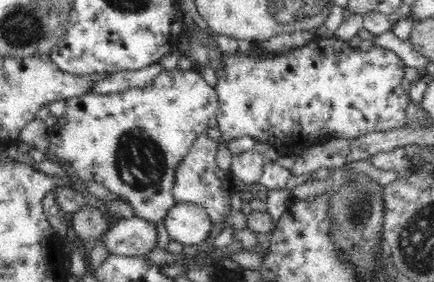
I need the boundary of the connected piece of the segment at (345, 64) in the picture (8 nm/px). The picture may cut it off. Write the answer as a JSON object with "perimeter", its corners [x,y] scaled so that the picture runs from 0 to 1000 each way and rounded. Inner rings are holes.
{"perimeter":[[[737,135],[645,191],[597,191],[597,167],[599,152],[553,145],[546,181],[512,195],[516,238],[500,255],[495,301],[502,337],[498,415],[509,472],[502,507],[523,511],[537,493],[574,482],[592,504],[622,511],[645,553],[684,553],[758,493],[809,493],[859,465],[938,450],[933,394],[945,344],[924,309],[938,234],[899,174],[859,160],[846,181],[832,181],[818,174],[811,149]]]}

